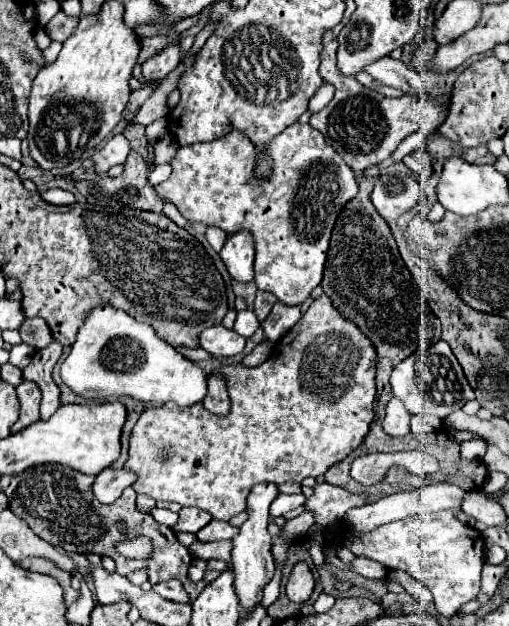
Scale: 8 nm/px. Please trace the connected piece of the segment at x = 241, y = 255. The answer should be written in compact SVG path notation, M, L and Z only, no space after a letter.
M237 231L235 235L227 235L227 241L219 255L233 279L245 283L253 281L255 243L251 239L251 231Z

